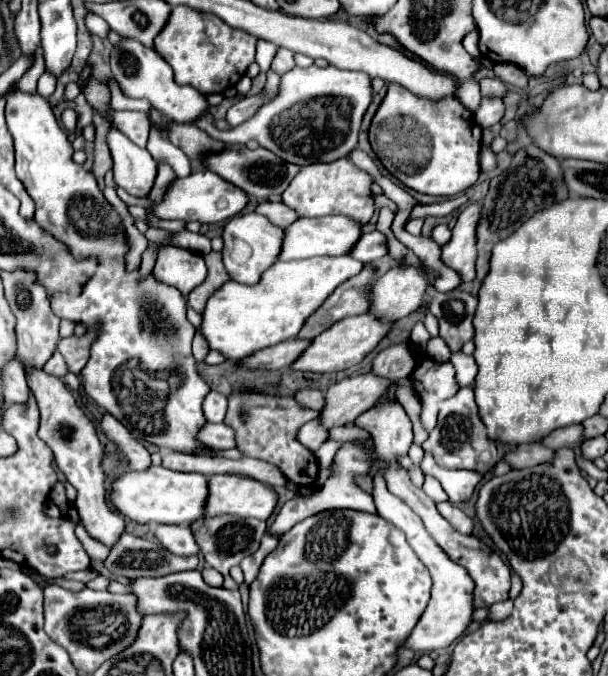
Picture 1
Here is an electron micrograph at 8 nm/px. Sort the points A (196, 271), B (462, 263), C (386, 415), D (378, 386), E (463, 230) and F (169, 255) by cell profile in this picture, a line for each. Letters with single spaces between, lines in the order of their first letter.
A F
B E
C
D

